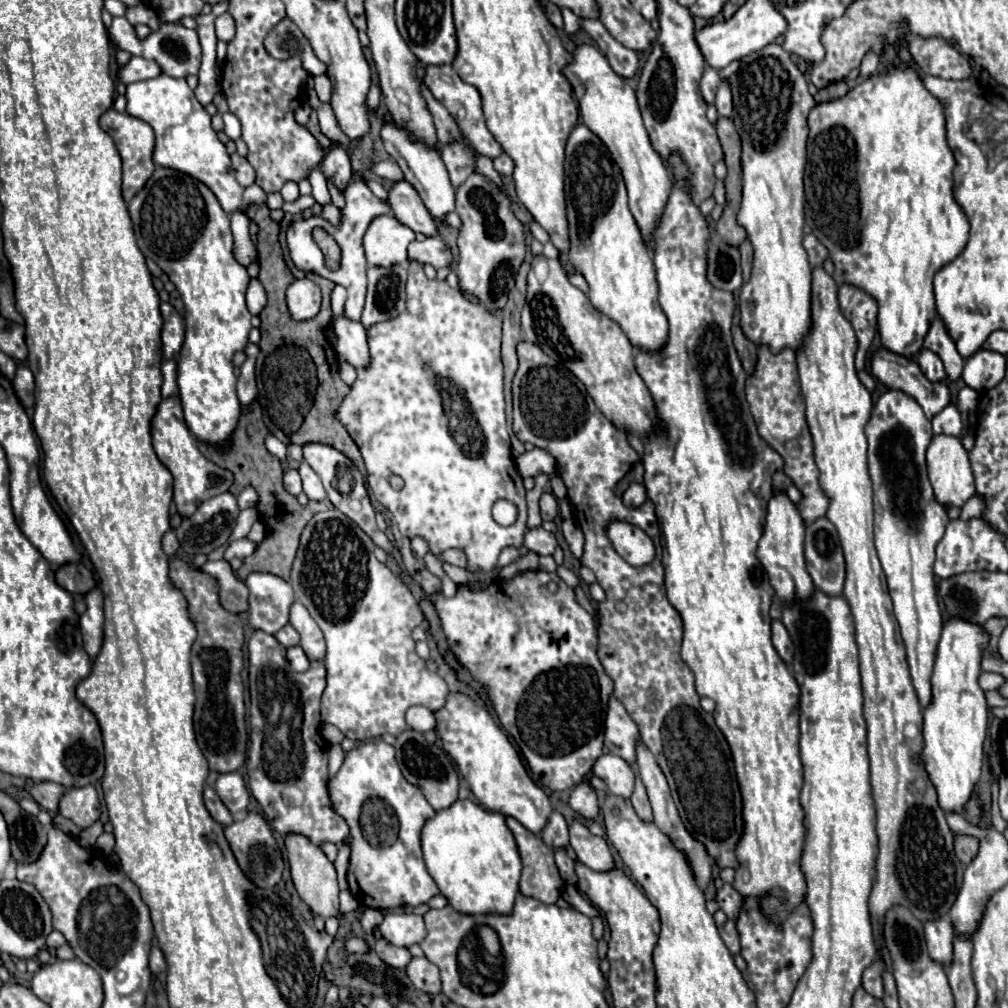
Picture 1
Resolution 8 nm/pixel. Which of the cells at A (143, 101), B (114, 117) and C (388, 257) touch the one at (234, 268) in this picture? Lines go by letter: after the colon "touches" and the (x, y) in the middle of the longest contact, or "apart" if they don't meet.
A: touches (200, 181)
B: touches (144, 184)
C: apart

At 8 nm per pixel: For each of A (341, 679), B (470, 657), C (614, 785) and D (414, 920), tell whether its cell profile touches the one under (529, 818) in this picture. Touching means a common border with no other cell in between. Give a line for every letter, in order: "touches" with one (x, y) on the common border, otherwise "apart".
A: touches (444, 704)
B: touches (520, 755)
C: apart
D: apart

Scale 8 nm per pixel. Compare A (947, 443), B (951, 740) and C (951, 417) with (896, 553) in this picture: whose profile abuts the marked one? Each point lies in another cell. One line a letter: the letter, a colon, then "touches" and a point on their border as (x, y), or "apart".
A: touches (928, 476)
B: touches (933, 665)
C: touches (931, 428)

